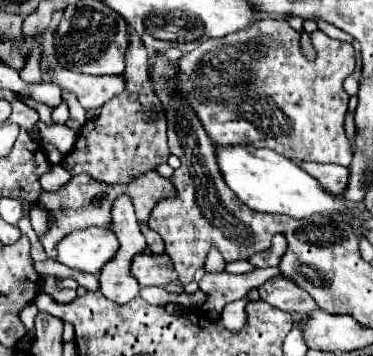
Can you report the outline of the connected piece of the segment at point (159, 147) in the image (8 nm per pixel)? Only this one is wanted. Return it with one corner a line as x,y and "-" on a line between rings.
130,34
130,52
126,52
126,92
102,106
102,112
88,120
78,132
74,148
64,156
64,170
72,176
88,174
90,178
106,184
130,184
138,176
156,170
170,156
168,148
168,122
166,112
152,88
148,72
148,54
140,38

